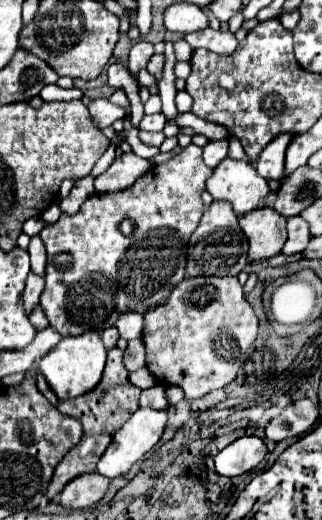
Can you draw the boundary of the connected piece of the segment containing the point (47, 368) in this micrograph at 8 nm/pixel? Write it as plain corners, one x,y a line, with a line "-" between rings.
89,331
77,337
63,337
59,345
39,361
39,369
59,399
71,399
95,389
105,369
105,357
107,351
103,347
99,333

